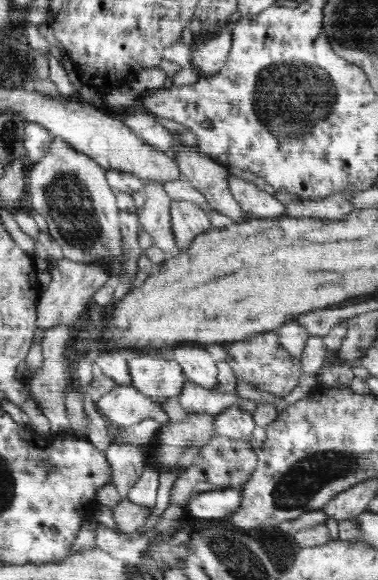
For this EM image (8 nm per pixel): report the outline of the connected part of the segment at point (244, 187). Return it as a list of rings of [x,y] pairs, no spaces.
[[[230,176],[229,191],[249,218],[275,219],[286,216],[286,204],[278,202],[275,196],[251,182]]]

